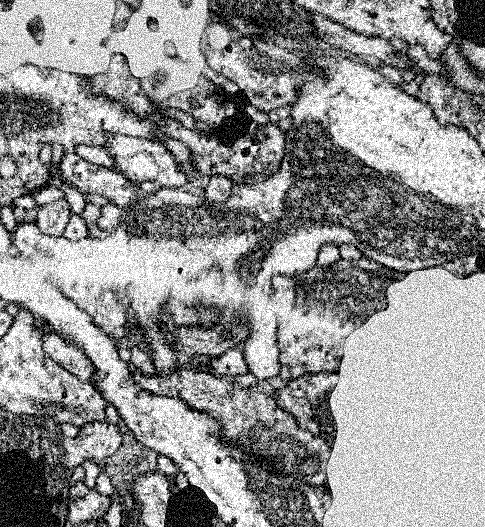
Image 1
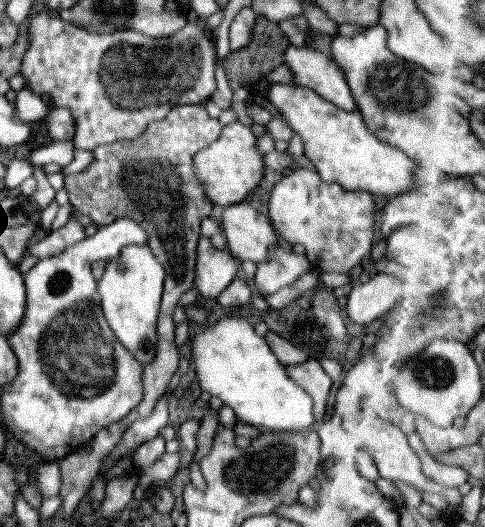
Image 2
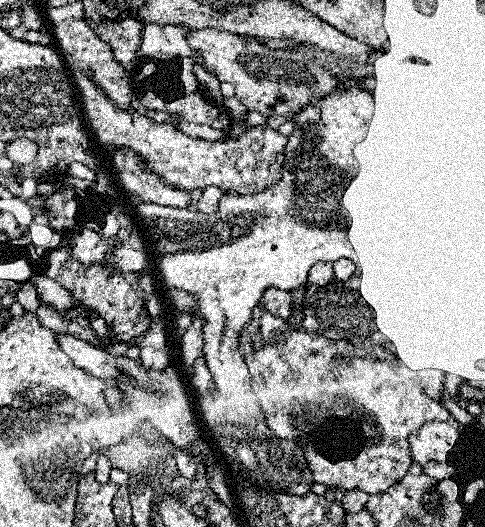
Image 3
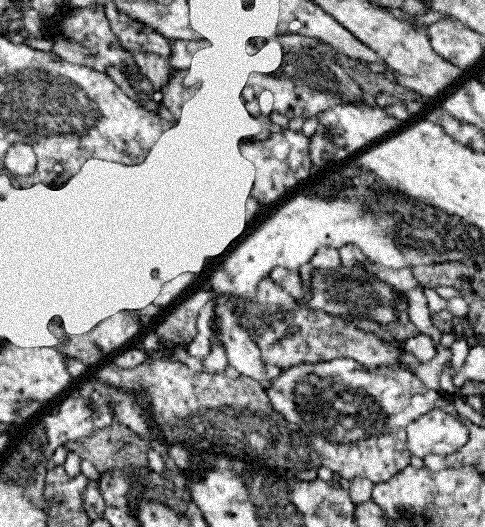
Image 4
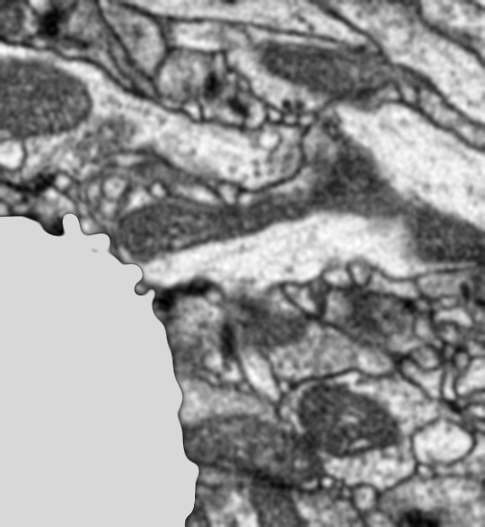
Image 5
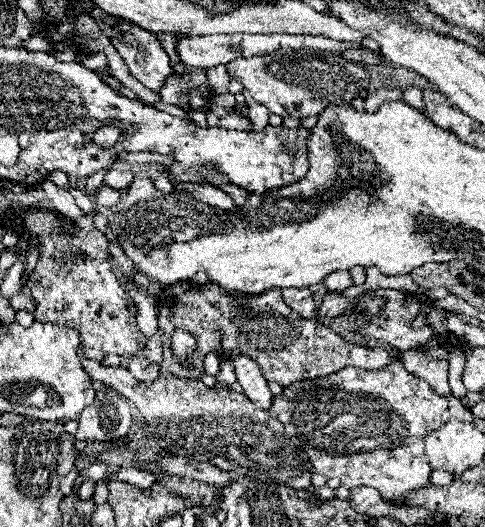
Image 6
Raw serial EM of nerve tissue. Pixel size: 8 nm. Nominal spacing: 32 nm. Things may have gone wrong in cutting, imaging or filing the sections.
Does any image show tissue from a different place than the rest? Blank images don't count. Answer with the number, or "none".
2

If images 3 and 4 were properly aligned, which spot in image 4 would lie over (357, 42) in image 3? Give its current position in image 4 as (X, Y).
(373, 52)

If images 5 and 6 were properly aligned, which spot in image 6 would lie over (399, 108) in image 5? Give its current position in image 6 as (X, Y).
(400, 108)

